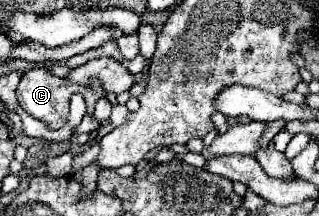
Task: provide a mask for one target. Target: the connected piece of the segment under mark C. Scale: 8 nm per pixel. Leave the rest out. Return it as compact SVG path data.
M32 68L32 70L24 72L22 78L20 78L16 94L18 94L20 106L30 116L42 120L50 130L58 130L58 128L62 128L68 122L68 106L70 106L70 98L74 94L82 94L84 96L88 114L94 112L96 102L104 96L104 92L102 92L102 88L98 88L98 84L90 84L90 88L86 88L86 84L74 84L72 80L60 80L48 68Z

